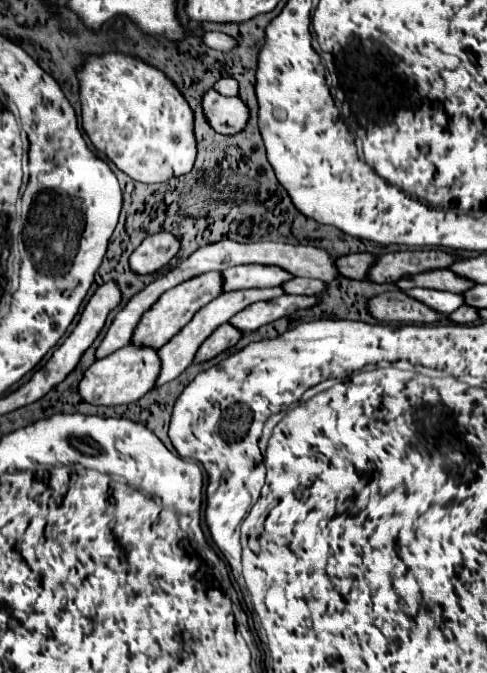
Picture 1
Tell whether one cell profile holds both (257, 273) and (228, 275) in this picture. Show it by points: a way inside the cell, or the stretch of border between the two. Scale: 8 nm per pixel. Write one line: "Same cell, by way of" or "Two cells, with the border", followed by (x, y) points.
Same cell, by way of (245, 284)

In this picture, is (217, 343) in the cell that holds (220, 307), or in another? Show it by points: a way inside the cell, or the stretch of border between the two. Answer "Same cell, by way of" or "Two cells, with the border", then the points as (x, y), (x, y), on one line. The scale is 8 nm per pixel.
Two cells, with the border (194, 362), (201, 344), (204, 344), (205, 340), (212, 336), (212, 333), (217, 328), (221, 327), (221, 324), (230, 322)

